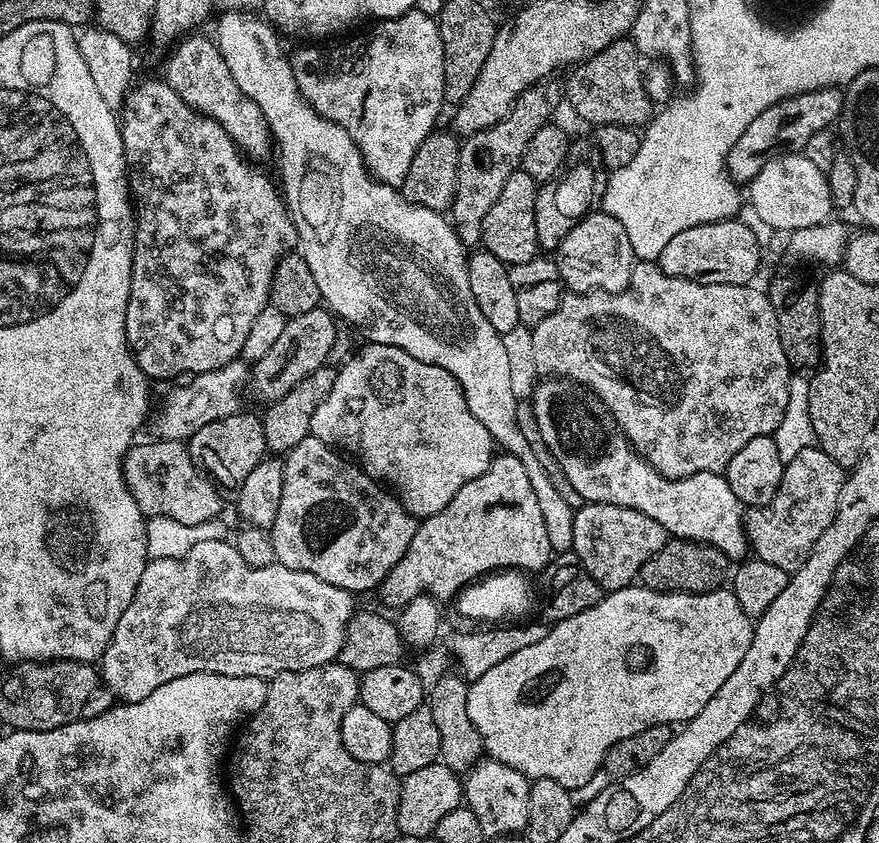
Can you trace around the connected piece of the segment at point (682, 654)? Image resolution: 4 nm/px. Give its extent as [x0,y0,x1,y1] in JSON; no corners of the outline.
[466,586,753,790]

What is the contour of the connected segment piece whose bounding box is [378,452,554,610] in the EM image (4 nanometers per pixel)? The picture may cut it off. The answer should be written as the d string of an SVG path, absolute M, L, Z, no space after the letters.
M502 452L493 457L487 471L462 485L443 510L417 525L406 554L386 574L378 595L386 607L394 610L401 610L422 594L444 602L471 582L497 570L541 571L553 552L524 465L514 455Z

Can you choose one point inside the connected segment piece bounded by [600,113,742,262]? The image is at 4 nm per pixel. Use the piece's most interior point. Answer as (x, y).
(678, 179)

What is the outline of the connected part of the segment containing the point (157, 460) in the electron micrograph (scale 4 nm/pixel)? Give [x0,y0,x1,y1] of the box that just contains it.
[124,438,221,525]

